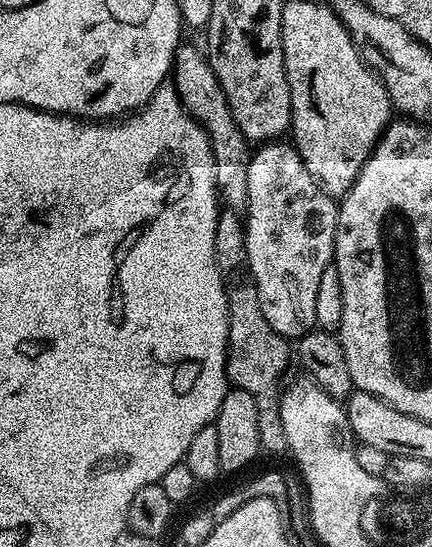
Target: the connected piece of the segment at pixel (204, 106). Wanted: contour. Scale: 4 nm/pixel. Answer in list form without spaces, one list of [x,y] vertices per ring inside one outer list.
[[[188,44],[178,46],[177,55],[173,57],[171,85],[184,104],[185,110],[201,124],[205,129],[205,135],[209,137],[220,201],[228,209],[238,212],[248,211],[247,168],[251,157],[251,144],[243,136],[243,132],[239,132],[239,124],[235,124],[235,116],[231,116],[227,96],[211,68],[208,57]]]

